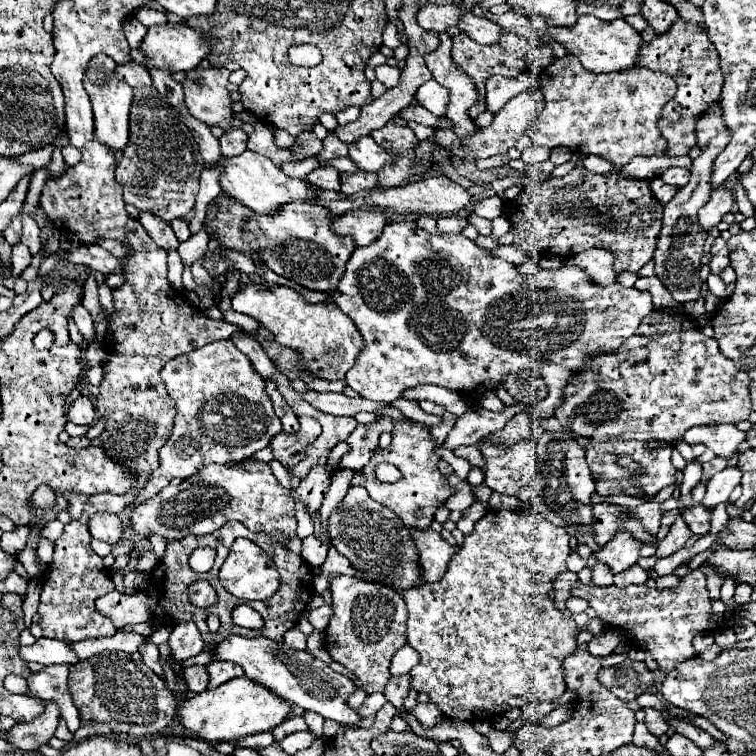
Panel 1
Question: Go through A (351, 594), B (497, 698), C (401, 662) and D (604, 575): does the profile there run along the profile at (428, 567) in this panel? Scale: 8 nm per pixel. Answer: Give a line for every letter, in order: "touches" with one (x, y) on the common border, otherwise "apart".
A: apart
B: touches (445, 571)
C: apart
D: apart

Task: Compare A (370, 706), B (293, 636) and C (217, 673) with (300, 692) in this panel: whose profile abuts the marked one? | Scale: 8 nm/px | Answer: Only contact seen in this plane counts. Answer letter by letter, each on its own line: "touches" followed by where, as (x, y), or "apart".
A: touches (358, 713)
B: touches (293, 647)
C: touches (233, 662)

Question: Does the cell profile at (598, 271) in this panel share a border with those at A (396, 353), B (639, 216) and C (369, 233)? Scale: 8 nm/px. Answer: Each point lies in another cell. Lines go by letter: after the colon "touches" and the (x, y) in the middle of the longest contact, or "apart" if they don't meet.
A: touches (588, 276)
B: touches (602, 249)
C: apart

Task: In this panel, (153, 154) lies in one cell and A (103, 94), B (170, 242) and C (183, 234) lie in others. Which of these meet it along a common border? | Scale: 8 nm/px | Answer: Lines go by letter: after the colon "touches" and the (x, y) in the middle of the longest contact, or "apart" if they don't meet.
A: touches (130, 104)
B: touches (156, 216)
C: touches (177, 218)

